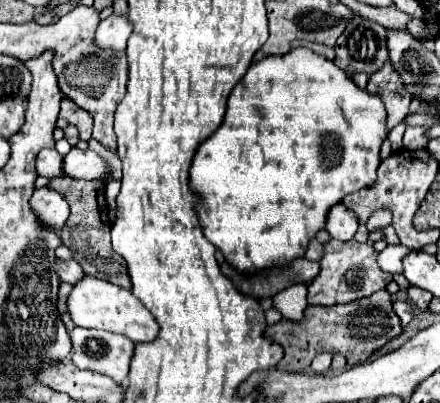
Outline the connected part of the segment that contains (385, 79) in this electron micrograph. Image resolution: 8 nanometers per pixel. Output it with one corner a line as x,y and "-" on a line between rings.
390,60
384,64
384,68
376,74
370,76
368,92
372,92
374,96
380,96
384,100
386,112
388,112
388,130
392,130
398,122
404,120
404,116
410,112
408,106
412,102
412,94
404,88
400,76
396,74
394,66
390,64

